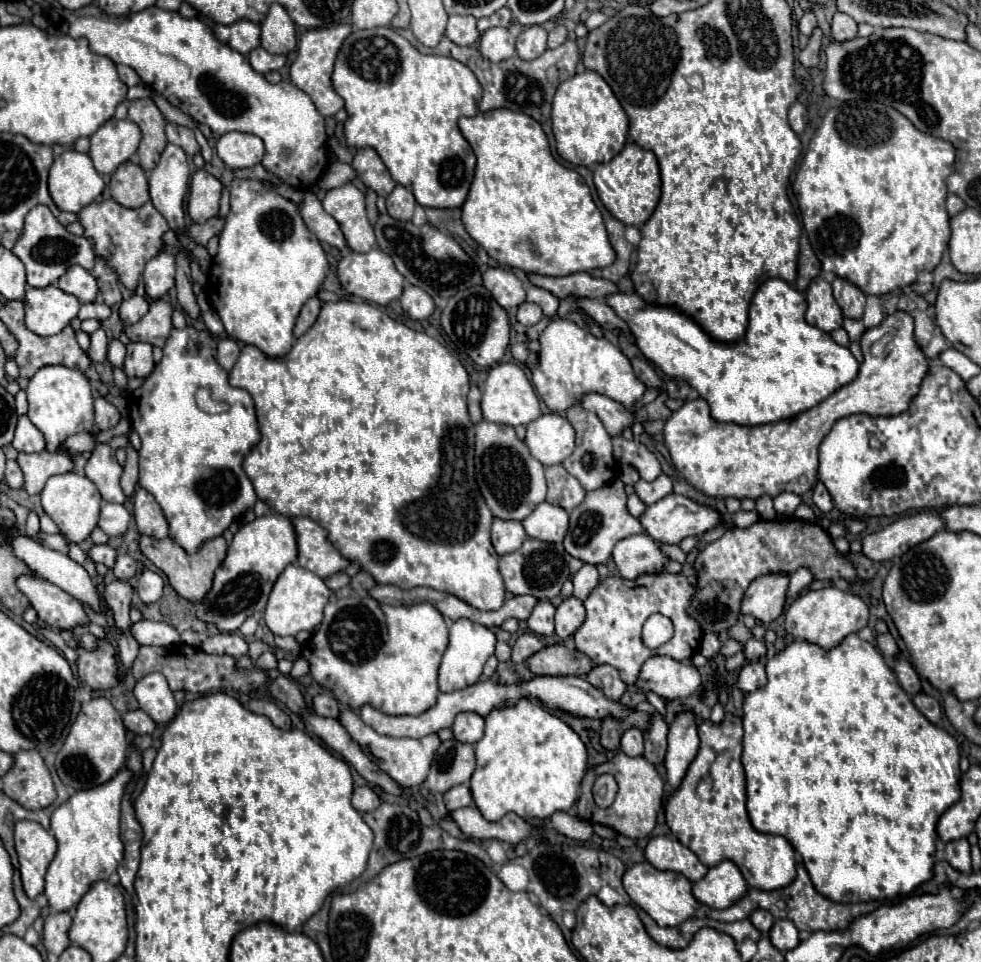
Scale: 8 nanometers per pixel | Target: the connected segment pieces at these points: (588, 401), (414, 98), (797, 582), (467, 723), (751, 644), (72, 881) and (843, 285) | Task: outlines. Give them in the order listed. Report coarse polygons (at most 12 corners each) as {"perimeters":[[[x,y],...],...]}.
{"perimeters":[[[595,392],[579,404],[595,412],[609,434],[635,422],[623,404]],[[393,28],[353,30],[333,86],[425,208],[461,208],[483,88]],[[807,568],[791,574],[787,598],[797,598],[813,576]],[[463,712],[453,722],[453,736],[463,744],[483,738],[485,720]],[[751,638],[743,652],[749,662],[765,660],[763,640]],[[131,770],[75,792],[51,816],[59,850],[45,874],[69,912],[123,858]],[[845,278],[833,294],[847,318],[863,316],[867,296]]]}

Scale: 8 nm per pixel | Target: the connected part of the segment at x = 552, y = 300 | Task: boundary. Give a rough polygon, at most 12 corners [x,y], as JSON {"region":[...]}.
{"region":[[531,286],[527,302],[537,304],[545,316],[555,316],[559,298]]}

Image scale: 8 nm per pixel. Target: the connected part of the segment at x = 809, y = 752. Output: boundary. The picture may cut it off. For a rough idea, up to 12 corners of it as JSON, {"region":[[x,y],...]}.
{"region":[[879,650],[745,696],[747,812],[833,902],[933,878],[959,748]]}

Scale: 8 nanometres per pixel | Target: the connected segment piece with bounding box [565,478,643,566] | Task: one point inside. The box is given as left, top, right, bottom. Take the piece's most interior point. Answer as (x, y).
(602, 520)

